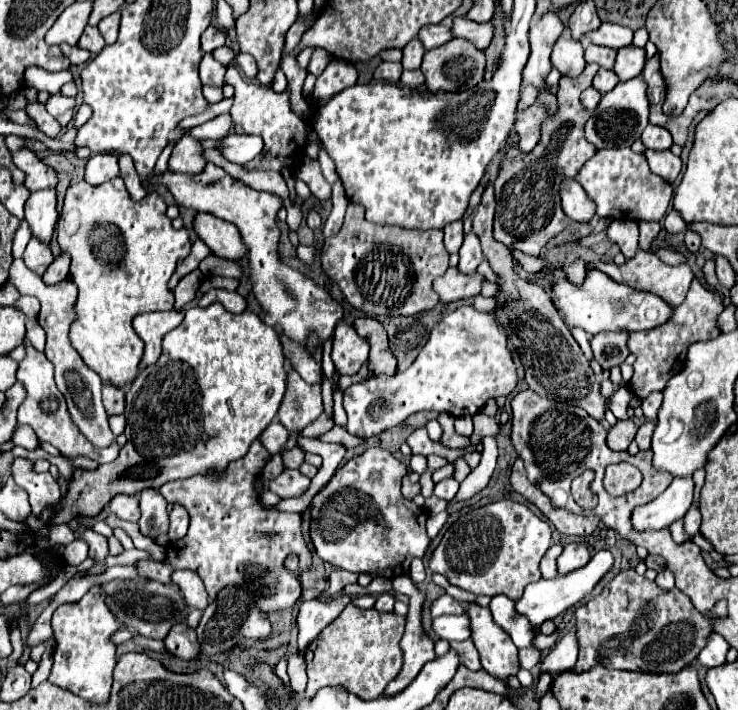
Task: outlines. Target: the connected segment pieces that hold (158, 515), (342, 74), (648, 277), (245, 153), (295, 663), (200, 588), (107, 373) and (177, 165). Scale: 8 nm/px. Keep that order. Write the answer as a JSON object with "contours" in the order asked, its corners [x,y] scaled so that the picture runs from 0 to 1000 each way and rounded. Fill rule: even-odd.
{"contours":[[[[194,689],[188,697],[188,708],[191,708],[191,731],[188,731],[191,751],[202,756],[226,751],[229,723],[226,723],[224,700],[213,689]]],[[[449,83],[427,114],[423,142],[432,149],[439,148],[459,128],[481,120],[481,114],[484,114],[484,97],[478,89]]],[[[863,354],[860,362],[850,365],[844,373],[833,373],[833,370],[812,370],[806,373],[812,379],[817,379],[817,385],[822,385],[831,396],[839,396],[839,399],[847,399],[858,407],[869,407],[869,410],[882,410],[888,415],[893,415],[904,430],[909,432],[920,432],[931,415],[931,407],[934,407],[934,399],[936,393],[942,390],[936,376],[934,373],[917,373],[917,376],[907,376],[901,373],[890,359],[885,356],[877,356],[877,354]]],[[[310,187],[302,196],[297,196],[297,215],[313,227],[332,232],[343,221],[348,221],[356,210],[356,196],[348,190],[332,190],[332,187]]],[[[397,920],[397,923],[389,925],[389,951],[392,951],[392,962],[394,962],[397,973],[411,976],[413,965],[416,965],[416,948],[413,948],[411,923]]],[[[238,803],[232,810],[232,817],[245,830],[253,855],[264,855],[272,861],[280,855],[280,832],[267,807],[259,803]]],[[[164,249],[137,261],[96,258],[85,280],[77,342],[83,356],[96,359],[93,393],[107,407],[102,424],[104,449],[96,455],[93,480],[140,537],[150,537],[159,545],[183,534],[194,500],[194,480],[186,477],[178,458],[180,446],[234,434],[237,421],[226,399],[240,376],[240,365],[253,362],[259,351],[256,325],[234,323],[224,294],[226,289],[215,272],[180,283]],[[140,365],[159,368],[140,370]]],[[[245,193],[243,201],[234,207],[229,221],[229,241],[232,244],[256,244],[264,246],[275,238],[280,227],[272,221],[272,204],[262,193]]]]}

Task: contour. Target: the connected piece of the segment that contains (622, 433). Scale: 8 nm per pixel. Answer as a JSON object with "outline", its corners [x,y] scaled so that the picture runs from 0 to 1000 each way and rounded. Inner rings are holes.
{"outline":[[[836,593],[822,610],[822,630],[831,635],[847,635],[863,610],[863,599],[852,593]]]}

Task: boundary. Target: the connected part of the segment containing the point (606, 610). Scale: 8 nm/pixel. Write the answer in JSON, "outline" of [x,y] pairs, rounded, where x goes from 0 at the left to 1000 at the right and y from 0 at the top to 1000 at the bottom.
{"outline":[[[860,801],[833,810],[809,841],[779,861],[779,869],[785,906],[779,945],[817,937],[822,942],[863,948],[920,948],[936,937],[963,892],[961,872],[936,852],[936,844],[925,832],[915,827],[909,835],[898,835],[888,818],[877,818]]]}

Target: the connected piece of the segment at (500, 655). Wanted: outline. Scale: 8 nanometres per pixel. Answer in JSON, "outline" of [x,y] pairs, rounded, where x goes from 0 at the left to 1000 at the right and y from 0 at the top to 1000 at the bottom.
{"outline":[[[636,849],[630,866],[636,869],[638,903],[652,923],[654,942],[687,959],[690,951],[698,951],[703,945],[701,914],[692,897],[687,897],[687,892],[682,892],[682,886],[671,880],[663,855]]]}

